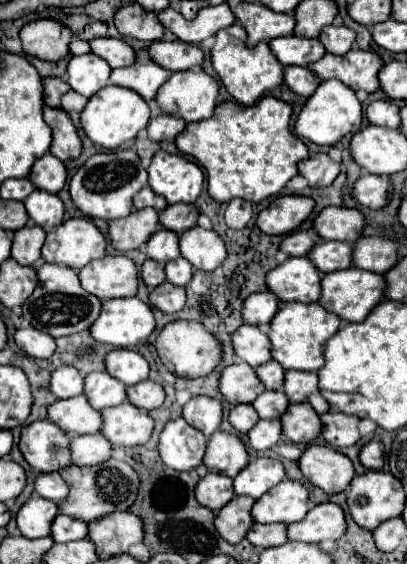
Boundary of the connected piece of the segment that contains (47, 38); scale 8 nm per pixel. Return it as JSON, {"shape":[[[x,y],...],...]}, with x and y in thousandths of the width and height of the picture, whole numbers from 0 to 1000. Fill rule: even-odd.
{"shape":[[[86,35],[52,50],[47,67],[71,99],[140,110],[170,96],[174,53],[135,35]]]}

